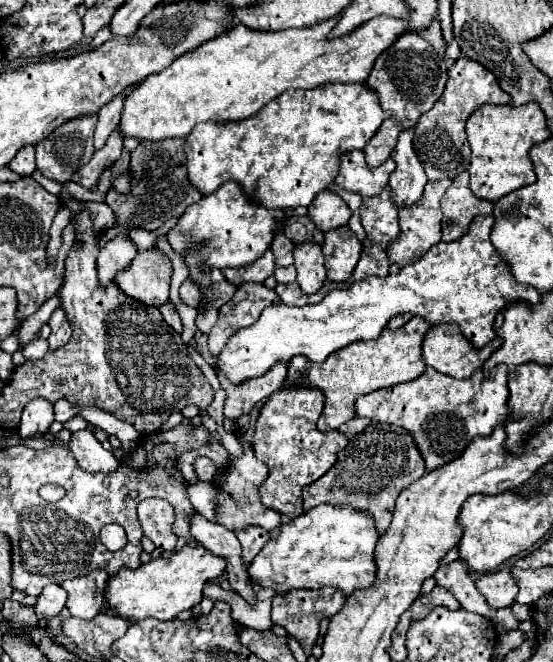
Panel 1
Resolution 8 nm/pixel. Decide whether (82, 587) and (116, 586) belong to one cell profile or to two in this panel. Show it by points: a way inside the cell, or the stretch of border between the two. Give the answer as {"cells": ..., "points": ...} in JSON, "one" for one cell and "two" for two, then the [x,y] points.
{"cells":"two","points":[[104,610],[105,602],[103,599],[103,593],[105,592],[105,585],[108,581],[109,575]]}

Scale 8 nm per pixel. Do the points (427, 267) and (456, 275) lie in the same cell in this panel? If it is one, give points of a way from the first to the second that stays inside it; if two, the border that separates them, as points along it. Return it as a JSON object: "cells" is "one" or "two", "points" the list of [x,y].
{"cells":"one","points":[[428,269]]}

